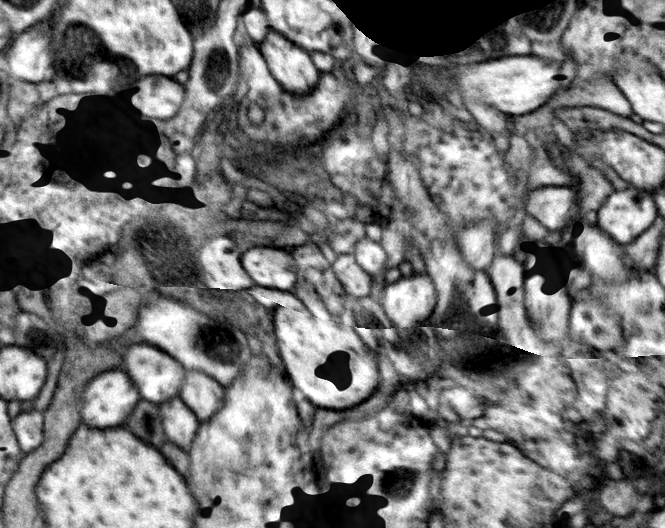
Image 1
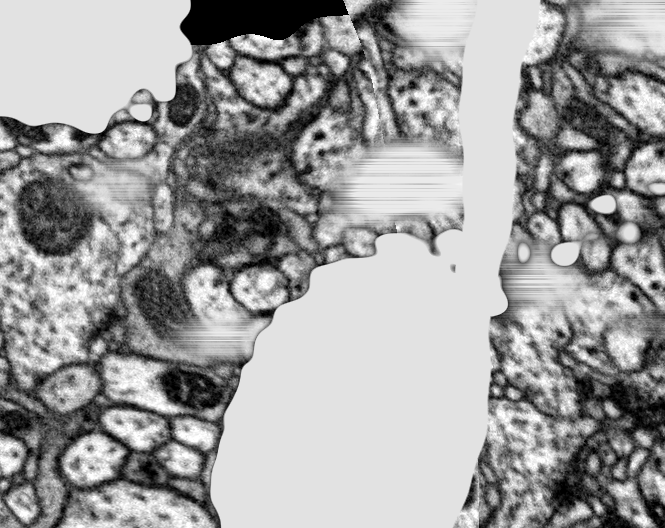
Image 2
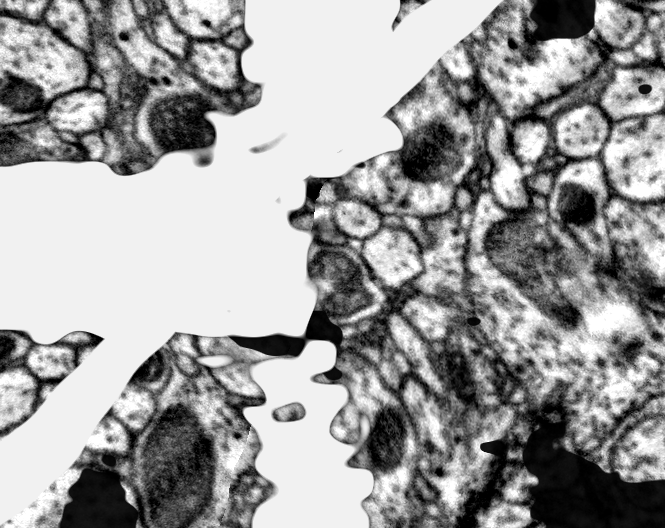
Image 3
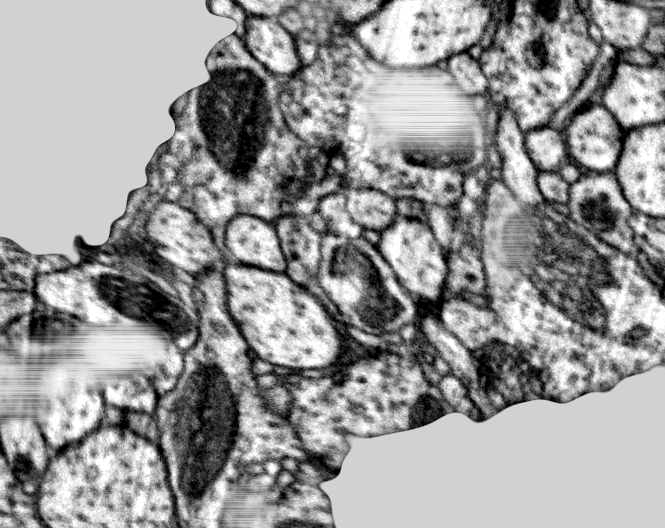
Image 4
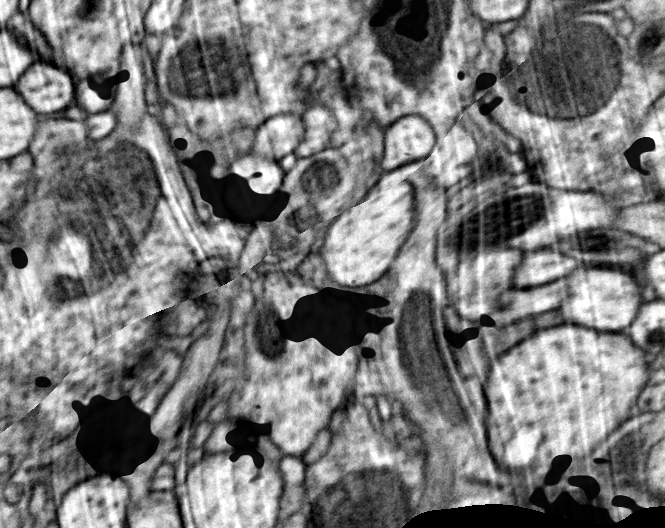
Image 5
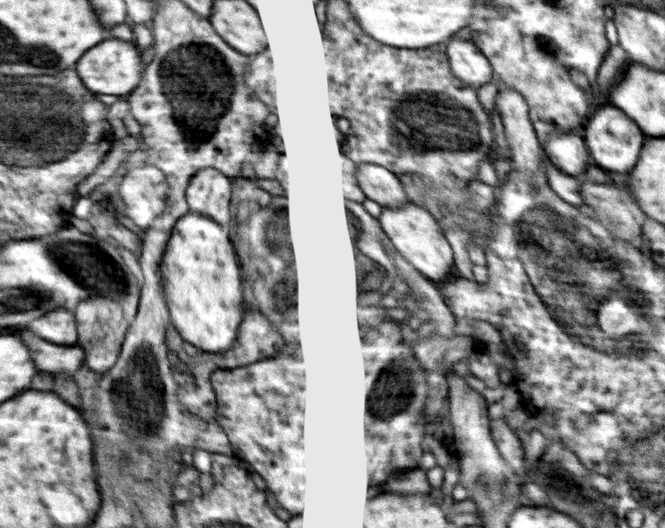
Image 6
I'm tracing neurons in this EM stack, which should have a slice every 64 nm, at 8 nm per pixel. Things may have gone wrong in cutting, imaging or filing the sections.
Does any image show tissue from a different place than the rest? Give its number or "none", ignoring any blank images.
none

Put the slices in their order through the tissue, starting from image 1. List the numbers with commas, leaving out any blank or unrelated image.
1, 2, 3, 4, 5, 6

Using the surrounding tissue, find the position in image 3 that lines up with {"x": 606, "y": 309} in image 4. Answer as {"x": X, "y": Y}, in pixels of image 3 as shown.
{"x": 583, "y": 314}

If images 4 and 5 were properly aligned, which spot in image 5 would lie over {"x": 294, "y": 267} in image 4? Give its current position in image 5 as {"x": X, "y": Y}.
{"x": 374, "y": 168}

